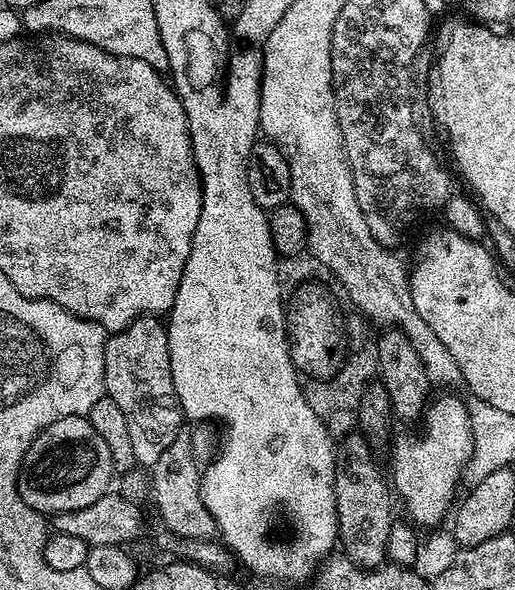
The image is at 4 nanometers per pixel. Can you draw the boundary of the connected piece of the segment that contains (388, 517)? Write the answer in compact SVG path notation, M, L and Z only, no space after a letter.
M362 434L345 435L336 447L336 472L334 473L338 543L343 554L365 569L381 566L385 562L387 542L394 524L393 496L390 494L385 472L383 475L379 465L376 464L376 455L372 452L372 447L373 444Z

